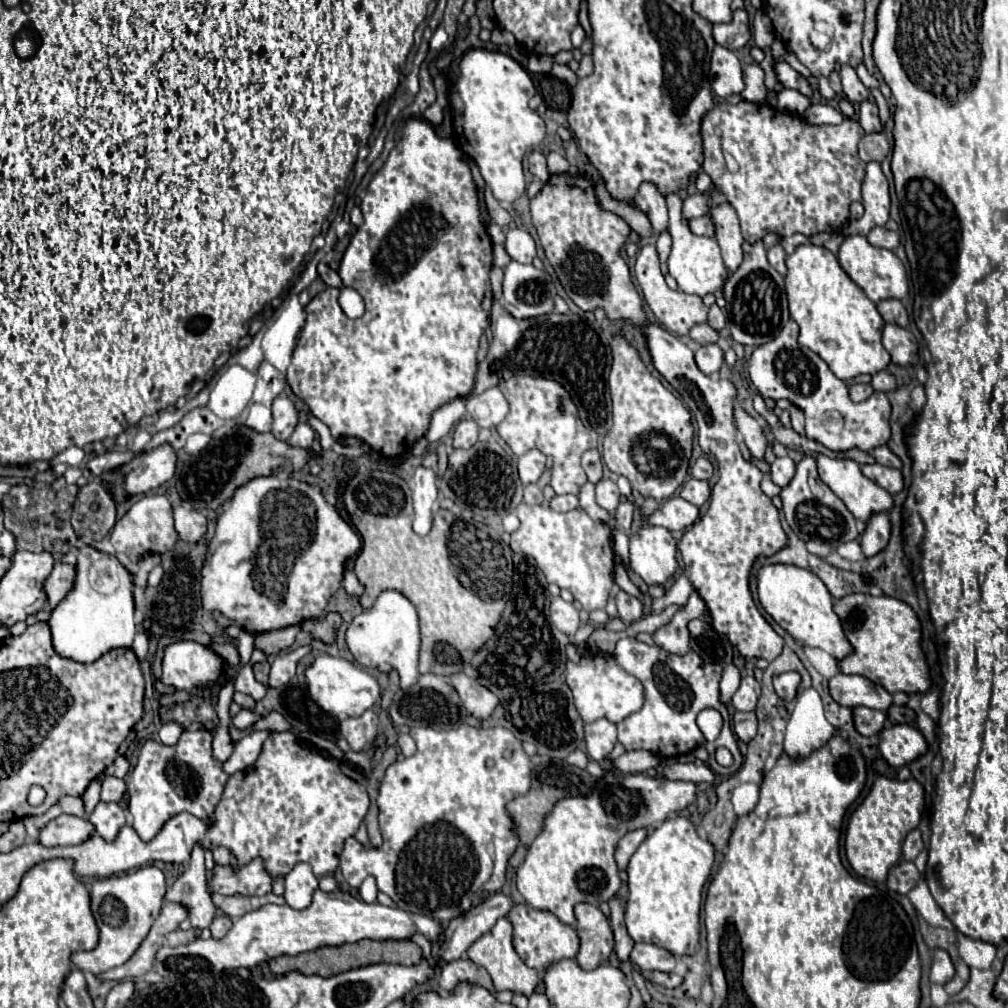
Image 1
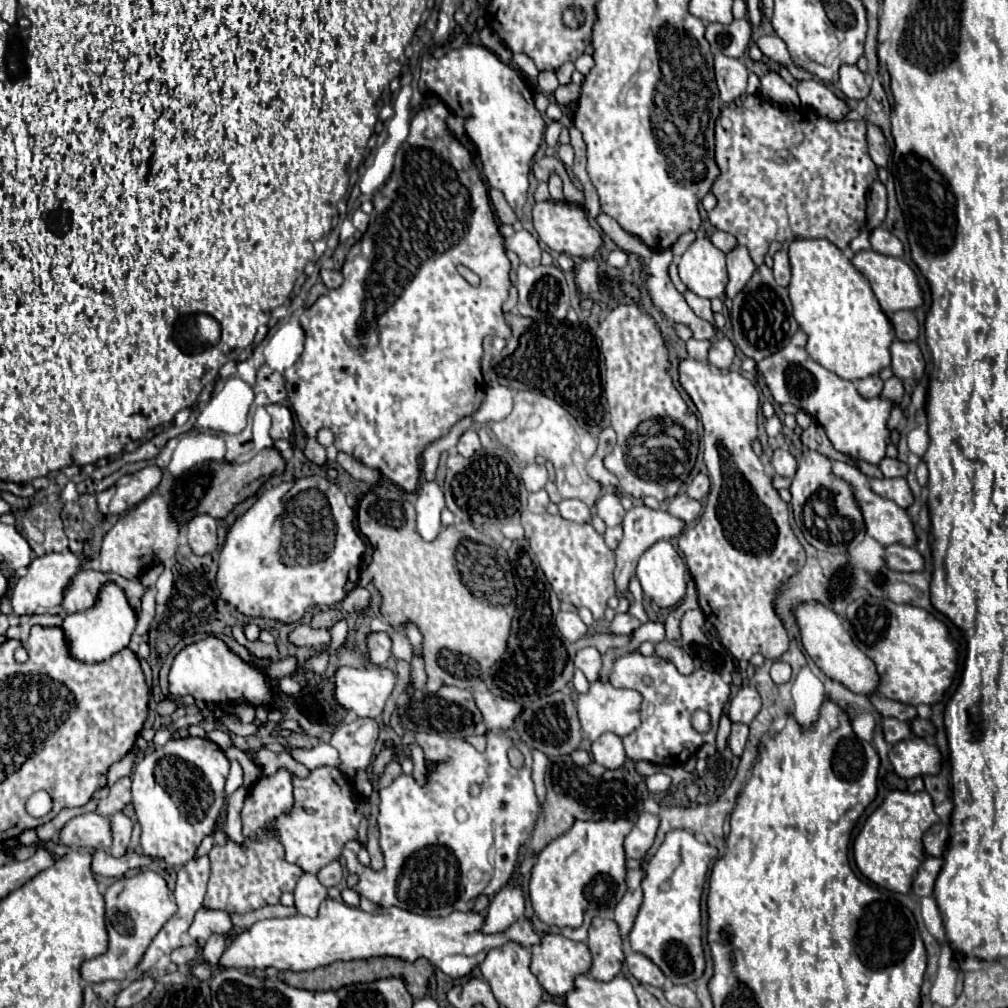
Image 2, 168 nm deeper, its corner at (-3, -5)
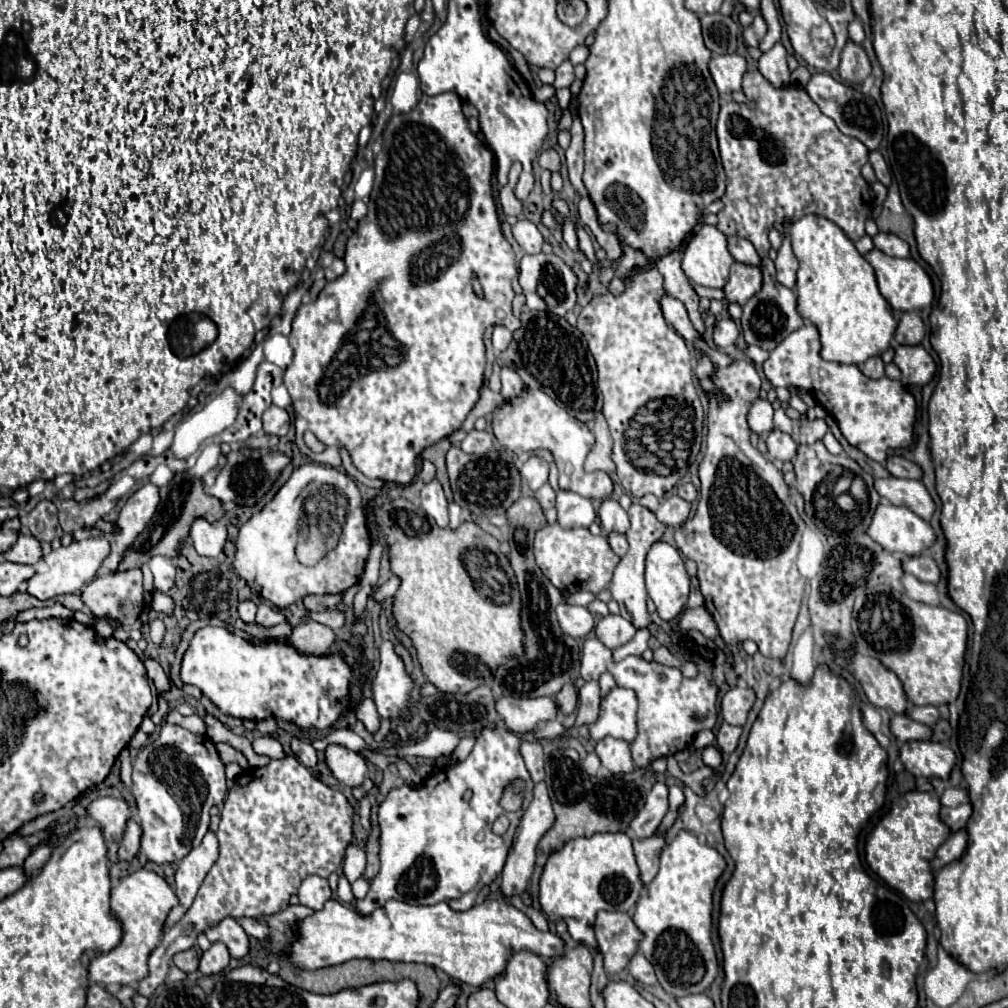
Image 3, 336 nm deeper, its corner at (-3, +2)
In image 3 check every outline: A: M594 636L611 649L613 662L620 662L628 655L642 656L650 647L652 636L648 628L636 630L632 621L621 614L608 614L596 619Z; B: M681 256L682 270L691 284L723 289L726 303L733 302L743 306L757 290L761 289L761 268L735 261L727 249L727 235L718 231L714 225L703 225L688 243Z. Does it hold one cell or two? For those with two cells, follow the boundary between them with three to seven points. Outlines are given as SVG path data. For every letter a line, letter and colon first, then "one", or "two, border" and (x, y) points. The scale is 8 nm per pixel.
A: two, border (637, 630), (625, 644), (621, 644), (611, 650)
B: two, border (734, 259), (728, 269), (728, 277), (723, 288)

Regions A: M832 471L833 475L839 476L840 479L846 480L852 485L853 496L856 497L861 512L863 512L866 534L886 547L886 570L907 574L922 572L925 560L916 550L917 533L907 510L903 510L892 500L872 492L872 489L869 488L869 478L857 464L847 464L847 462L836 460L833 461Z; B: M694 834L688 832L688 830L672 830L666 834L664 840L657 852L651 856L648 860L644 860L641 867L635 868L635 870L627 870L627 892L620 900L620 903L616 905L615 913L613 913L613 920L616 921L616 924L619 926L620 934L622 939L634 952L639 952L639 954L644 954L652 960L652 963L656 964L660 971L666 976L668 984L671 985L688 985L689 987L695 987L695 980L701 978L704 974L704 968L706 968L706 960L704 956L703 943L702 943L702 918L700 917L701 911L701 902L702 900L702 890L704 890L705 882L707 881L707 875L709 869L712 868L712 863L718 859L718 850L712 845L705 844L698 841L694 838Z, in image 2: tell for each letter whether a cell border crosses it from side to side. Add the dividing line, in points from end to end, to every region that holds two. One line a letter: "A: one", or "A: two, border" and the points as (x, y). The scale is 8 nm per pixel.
A: two, border (886, 547), (892, 543), (902, 543), (915, 547)
B: two, border (642, 865), (644, 870), (644, 876), (640, 881), (642, 900), (625, 941)

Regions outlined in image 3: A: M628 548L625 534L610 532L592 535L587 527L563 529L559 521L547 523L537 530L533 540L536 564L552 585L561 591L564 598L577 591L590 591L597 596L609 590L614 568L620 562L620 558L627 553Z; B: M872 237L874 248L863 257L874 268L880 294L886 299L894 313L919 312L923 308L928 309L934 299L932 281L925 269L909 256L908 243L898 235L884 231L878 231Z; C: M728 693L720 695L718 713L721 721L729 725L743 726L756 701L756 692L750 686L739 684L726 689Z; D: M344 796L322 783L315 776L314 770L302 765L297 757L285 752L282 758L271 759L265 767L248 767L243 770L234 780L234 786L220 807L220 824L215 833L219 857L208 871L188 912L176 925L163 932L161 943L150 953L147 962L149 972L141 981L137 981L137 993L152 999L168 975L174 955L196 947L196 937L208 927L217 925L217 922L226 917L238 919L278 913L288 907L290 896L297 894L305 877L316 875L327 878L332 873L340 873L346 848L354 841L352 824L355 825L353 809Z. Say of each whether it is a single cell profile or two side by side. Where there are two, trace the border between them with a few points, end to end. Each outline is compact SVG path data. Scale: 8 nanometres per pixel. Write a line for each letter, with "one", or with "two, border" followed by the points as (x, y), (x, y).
A: two, border (605, 534), (609, 546), (621, 557)
B: two, border (874, 248), (892, 256), (908, 256)
C: one
D: one

